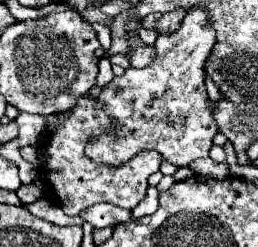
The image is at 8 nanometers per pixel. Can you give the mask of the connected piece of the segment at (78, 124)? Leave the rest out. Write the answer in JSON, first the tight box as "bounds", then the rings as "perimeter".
{"bounds":[44,98,160,216],"perimeter":[[[80,98],[68,118],[64,118],[62,126],[54,134],[50,134],[50,140],[46,140],[46,152],[48,152],[48,162],[44,166],[44,174],[48,178],[50,188],[54,190],[54,198],[58,206],[68,214],[68,216],[78,216],[82,210],[86,210],[92,204],[98,202],[108,202],[124,208],[134,208],[144,196],[148,188],[148,176],[160,170],[160,156],[156,152],[142,152],[140,156],[132,158],[130,164],[122,164],[120,168],[108,168],[100,166],[88,156],[84,156],[84,148],[96,132],[104,130],[104,116],[100,116],[100,108],[96,108],[96,98]]]}

